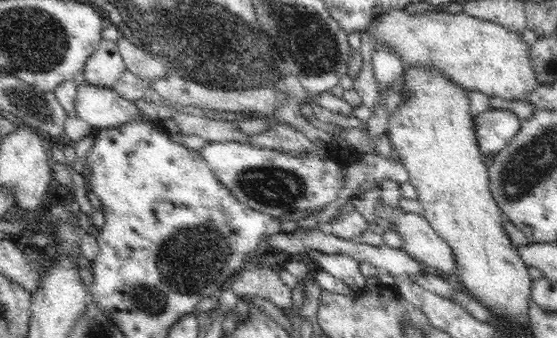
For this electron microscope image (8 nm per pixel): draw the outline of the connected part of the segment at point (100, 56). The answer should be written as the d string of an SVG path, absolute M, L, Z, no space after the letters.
M102 39L87 59L81 80L95 87L112 88L127 70L117 42Z

